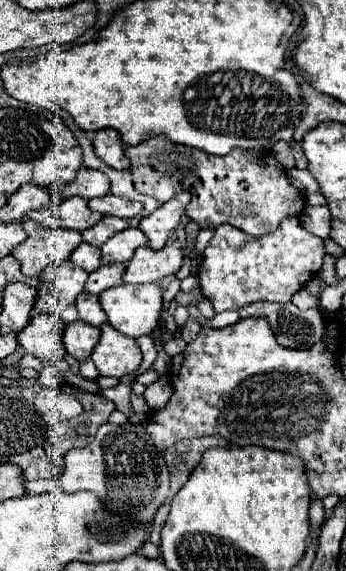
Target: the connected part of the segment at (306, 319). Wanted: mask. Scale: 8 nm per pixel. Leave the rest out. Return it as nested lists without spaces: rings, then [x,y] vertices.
[[[249,303],[239,309],[239,315],[267,317],[277,341],[293,349],[307,349],[325,335],[325,321],[319,309],[299,311],[293,303]]]

